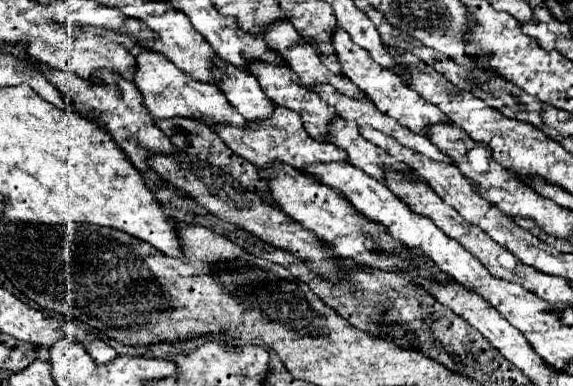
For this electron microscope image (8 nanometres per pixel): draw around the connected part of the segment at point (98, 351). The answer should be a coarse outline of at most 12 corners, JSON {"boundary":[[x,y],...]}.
{"boundary":[[104,342],[88,348],[97,365],[105,365],[117,352]]}

